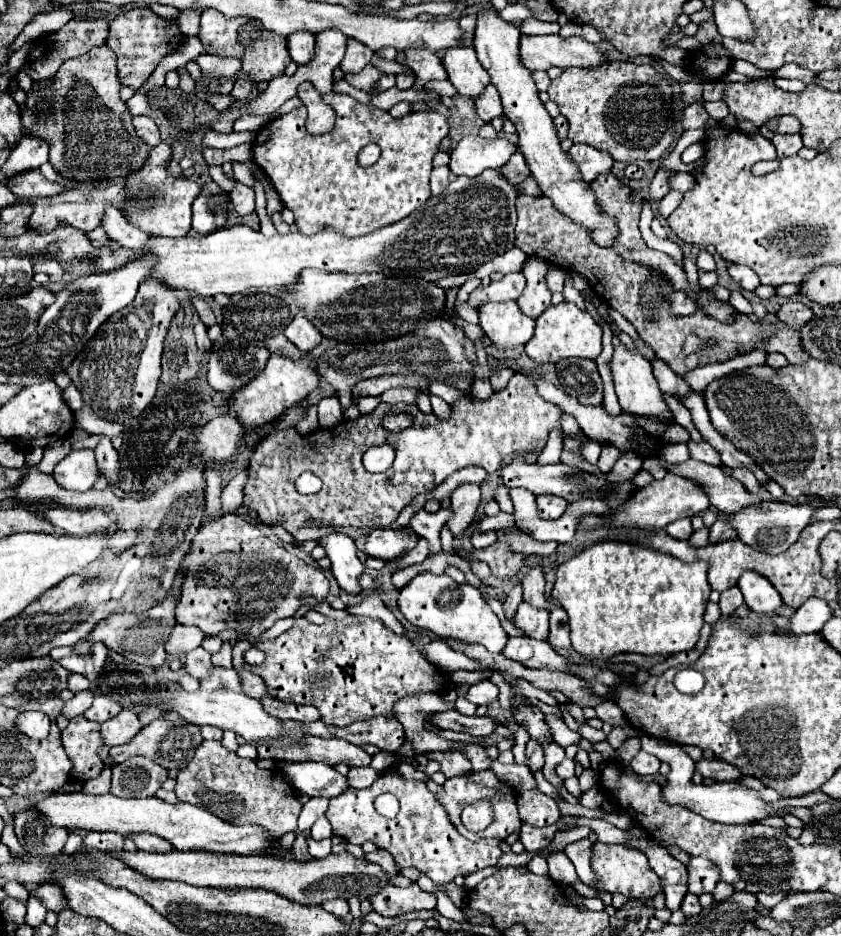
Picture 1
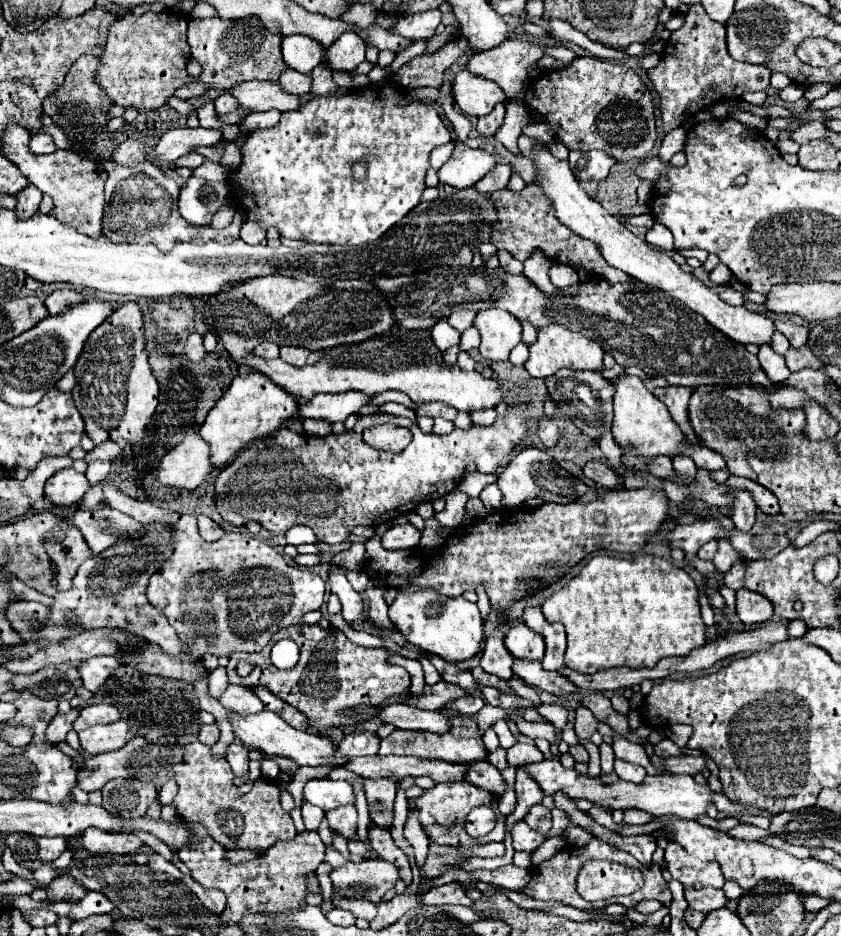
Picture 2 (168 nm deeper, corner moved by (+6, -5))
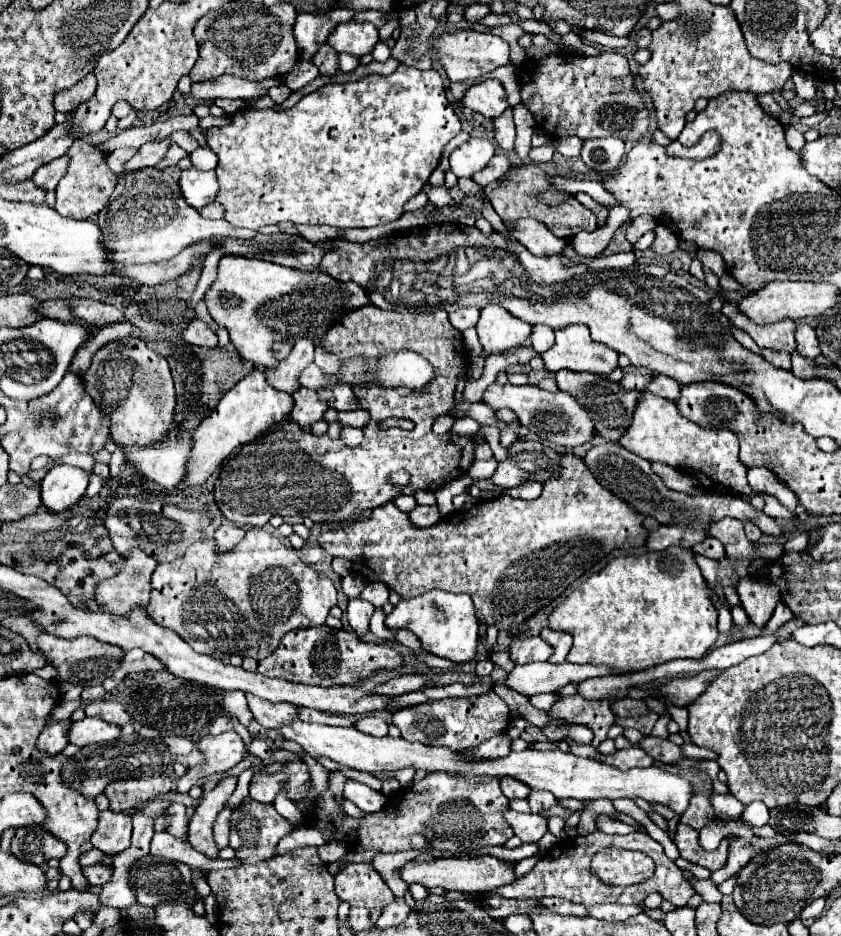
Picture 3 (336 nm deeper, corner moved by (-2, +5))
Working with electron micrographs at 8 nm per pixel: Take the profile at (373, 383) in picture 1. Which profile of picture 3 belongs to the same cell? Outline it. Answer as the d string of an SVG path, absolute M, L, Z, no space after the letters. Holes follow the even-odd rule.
M300 388L292 396L294 396L294 410L292 410L290 416L302 428L322 420L324 412L328 410L328 402L322 400L318 396L318 392L312 390L312 388Z

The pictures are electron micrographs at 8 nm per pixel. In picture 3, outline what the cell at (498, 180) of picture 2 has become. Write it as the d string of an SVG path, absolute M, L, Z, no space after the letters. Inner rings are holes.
M496 154L482 172L474 174L472 180L474 180L478 186L484 188L484 186L496 182L504 172L508 172L508 168L510 168L510 160L508 160L504 154Z

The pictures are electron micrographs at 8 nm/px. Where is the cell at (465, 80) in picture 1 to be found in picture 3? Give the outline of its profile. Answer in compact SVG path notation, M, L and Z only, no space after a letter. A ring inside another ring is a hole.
M494 78L472 84L466 90L462 104L474 112L484 114L486 118L496 118L498 114L502 114L508 108L502 82L494 80Z

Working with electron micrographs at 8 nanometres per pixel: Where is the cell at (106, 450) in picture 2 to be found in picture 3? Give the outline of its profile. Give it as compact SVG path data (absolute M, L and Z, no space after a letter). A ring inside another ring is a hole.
M116 448L114 452L112 452L112 458L110 458L110 476L112 478L116 478L118 476L118 472L120 472L120 466L124 464L124 454L122 454L122 448Z

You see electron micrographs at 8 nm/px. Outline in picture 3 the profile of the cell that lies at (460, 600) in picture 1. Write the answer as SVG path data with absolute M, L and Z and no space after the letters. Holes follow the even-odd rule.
M428 590L422 596L400 600L400 604L386 616L388 628L408 628L434 654L454 662L468 662L478 646L478 618L472 598L468 594L452 594L444 590Z

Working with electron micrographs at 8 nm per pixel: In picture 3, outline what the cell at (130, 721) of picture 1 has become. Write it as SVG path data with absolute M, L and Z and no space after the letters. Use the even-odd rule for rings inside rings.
M84 718L70 724L70 742L76 746L106 744L122 734L122 726L102 722L100 718Z

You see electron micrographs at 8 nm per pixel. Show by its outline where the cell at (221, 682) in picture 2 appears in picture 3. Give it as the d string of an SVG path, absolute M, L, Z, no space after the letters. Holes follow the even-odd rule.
M224 690L224 710L234 714L242 726L248 726L250 720L252 720L252 714L248 710L248 704L246 704L246 698L244 698L244 692L238 692L238 690Z

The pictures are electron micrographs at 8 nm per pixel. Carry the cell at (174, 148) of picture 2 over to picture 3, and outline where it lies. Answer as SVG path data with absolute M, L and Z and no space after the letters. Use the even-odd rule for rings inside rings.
M170 138L146 142L146 144L136 152L136 156L126 164L124 174L134 172L134 170L138 170L138 168L146 168L146 166L156 166L156 164L164 158L164 154L168 152L170 144L172 144Z

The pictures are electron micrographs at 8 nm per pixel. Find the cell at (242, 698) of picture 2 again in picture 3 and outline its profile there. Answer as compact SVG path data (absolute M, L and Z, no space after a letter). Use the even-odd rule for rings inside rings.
M246 694L248 708L254 716L254 720L264 728L280 726L282 722L292 722L296 718L296 708L286 702L266 702L254 694Z

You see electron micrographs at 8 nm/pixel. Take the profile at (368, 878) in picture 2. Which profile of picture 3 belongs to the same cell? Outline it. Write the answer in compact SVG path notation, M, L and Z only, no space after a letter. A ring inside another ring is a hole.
M480 856L480 858L436 858L432 862L418 862L410 860L402 868L398 868L398 876L412 884L418 882L426 888L442 886L446 890L458 890L458 892L476 892L476 894L486 894L492 892L500 886L512 884L514 882L514 868L508 862L502 862L492 856Z

